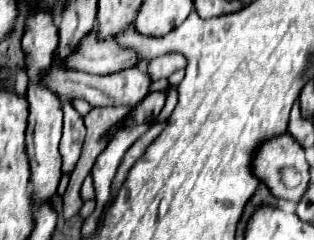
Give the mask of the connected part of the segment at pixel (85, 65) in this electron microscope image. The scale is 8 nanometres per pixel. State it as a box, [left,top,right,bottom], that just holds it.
[69,23,137,73]

